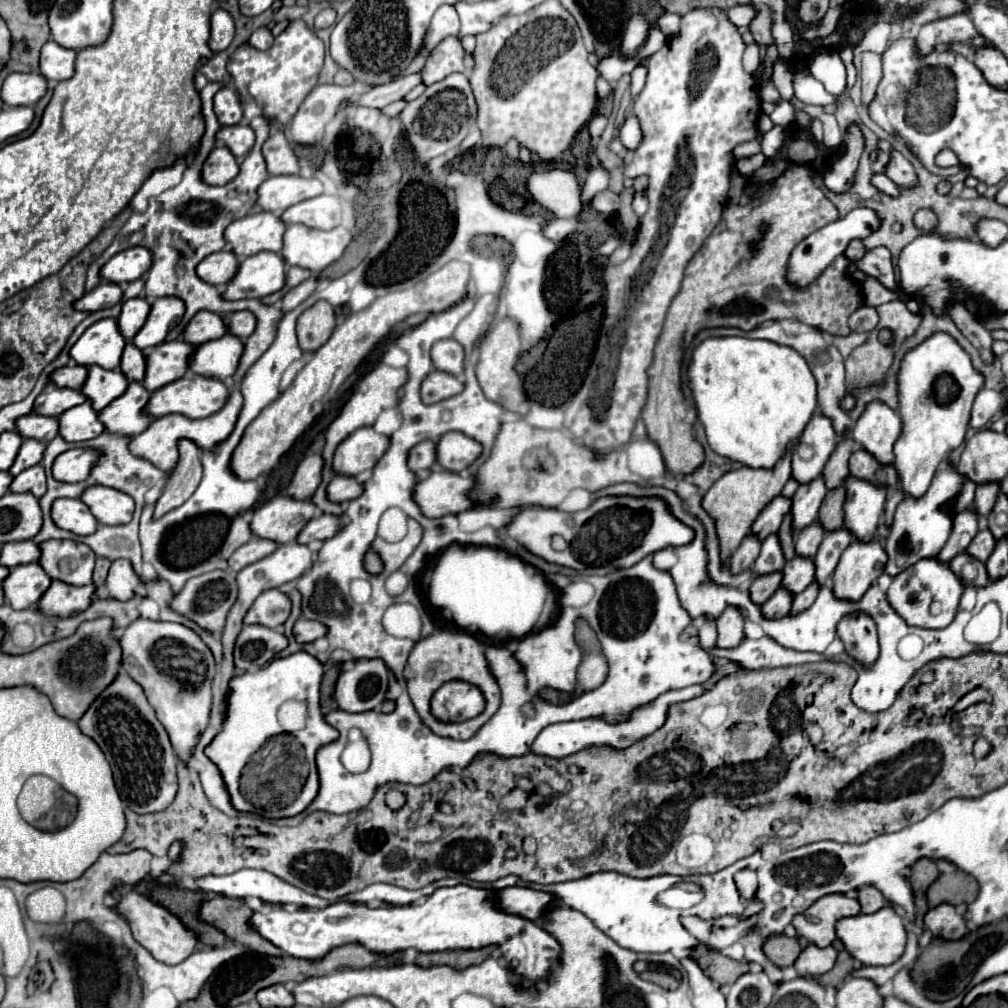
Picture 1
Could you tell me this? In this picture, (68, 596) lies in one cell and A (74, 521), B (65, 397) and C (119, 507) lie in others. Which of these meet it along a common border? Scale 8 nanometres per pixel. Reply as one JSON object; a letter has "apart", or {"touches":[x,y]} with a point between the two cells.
{"A":"apart","B":"apart","C":"apart"}

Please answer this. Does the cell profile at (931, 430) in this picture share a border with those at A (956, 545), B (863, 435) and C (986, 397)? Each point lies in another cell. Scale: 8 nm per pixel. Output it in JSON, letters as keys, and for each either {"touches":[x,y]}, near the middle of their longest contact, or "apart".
{"A":"apart","B":{"touches":[898,437]},"C":{"touches":[971,407]}}

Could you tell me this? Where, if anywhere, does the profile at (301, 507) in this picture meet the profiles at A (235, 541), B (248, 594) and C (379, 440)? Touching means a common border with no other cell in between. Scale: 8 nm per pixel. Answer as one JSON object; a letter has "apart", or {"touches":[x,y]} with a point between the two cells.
{"A":{"touches":[249,526]},"B":{"touches":[287,543]},"C":"apart"}

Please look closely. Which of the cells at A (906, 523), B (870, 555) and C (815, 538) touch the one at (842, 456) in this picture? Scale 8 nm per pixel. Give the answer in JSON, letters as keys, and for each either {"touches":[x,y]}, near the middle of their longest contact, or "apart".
{"A":"apart","B":"apart","C":"apart"}

